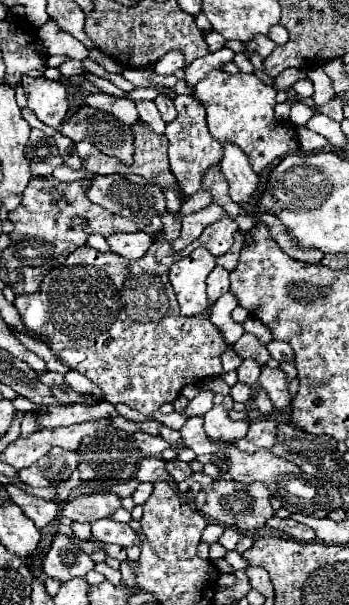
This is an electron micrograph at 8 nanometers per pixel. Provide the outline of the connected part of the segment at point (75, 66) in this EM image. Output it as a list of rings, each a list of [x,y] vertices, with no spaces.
[[[65,60],[65,62],[63,62],[61,66],[57,66],[57,68],[59,68],[59,72],[61,72],[65,78],[69,78],[69,76],[79,76],[79,72],[85,70],[79,60]]]

